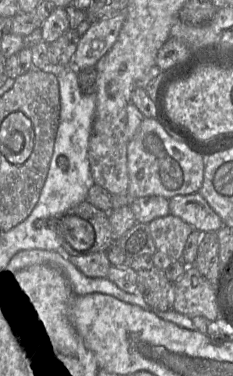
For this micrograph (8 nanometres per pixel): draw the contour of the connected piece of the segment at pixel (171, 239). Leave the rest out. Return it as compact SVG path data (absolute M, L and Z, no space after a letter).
M172 214L155 218L148 225L156 249L173 261L182 260L185 243L193 227Z

